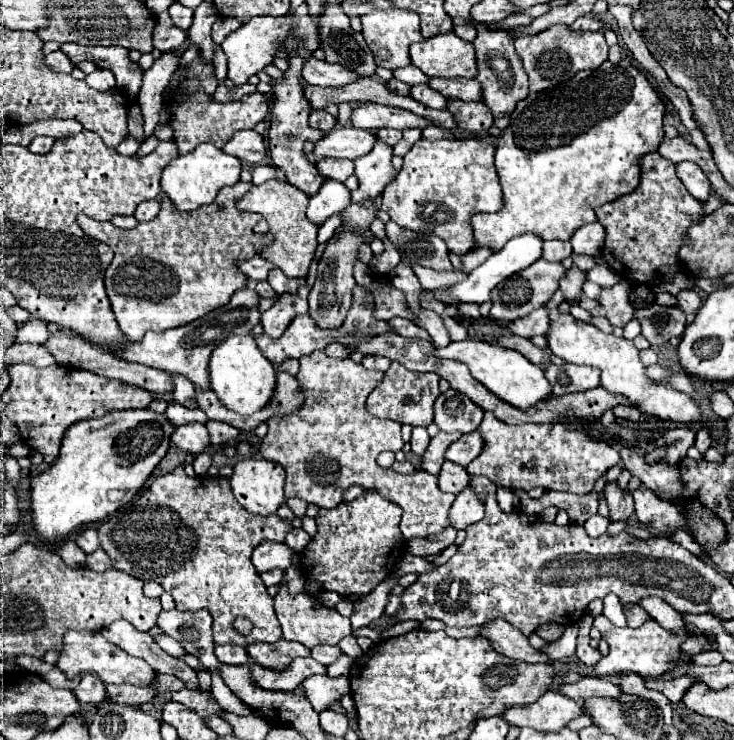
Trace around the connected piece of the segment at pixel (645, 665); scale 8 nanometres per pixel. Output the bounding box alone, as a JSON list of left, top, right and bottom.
[590,614,682,678]

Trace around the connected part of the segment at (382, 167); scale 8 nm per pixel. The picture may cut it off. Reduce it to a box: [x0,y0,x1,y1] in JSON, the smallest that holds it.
[352,142,396,202]

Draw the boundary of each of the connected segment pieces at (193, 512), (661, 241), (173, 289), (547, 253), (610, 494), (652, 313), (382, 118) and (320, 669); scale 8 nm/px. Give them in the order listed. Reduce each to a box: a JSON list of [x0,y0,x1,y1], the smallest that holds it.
[[100,468,292,646],[596,152,704,282],[78,182,272,342],[542,240,572,262],[606,482,634,522],[634,304,686,346],[352,104,430,130],[250,658,326,692]]

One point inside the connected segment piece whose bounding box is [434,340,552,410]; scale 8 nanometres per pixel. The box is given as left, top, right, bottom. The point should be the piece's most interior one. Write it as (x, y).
(509, 375)

